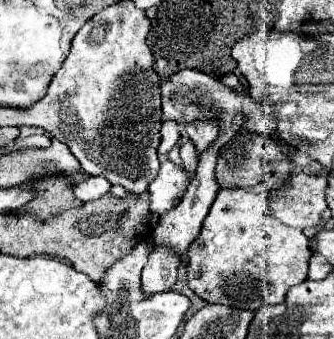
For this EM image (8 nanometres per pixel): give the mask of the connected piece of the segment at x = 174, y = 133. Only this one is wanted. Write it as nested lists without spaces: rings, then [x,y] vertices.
[[[170,120],[170,122],[162,122],[162,140],[160,140],[160,148],[158,152],[170,152],[170,148],[178,142],[180,138],[180,132],[178,132],[178,122]]]

